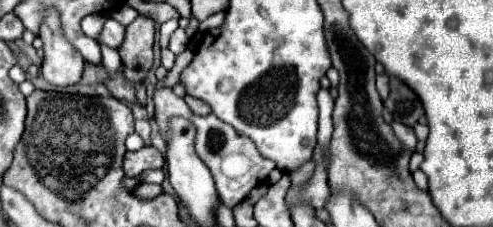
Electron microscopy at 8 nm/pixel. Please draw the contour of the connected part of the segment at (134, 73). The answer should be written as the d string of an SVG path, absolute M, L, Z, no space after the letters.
M139 16L127 26L123 44L117 48L121 62L125 66L123 76L127 82L137 84L145 78L147 70L153 66L153 40L155 22L149 16Z

